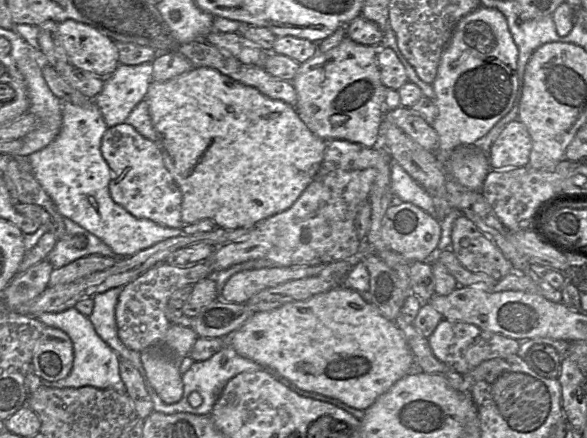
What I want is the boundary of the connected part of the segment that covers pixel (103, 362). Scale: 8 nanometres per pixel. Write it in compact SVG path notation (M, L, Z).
M75 307L62 312L44 312L36 316L45 326L58 328L70 337L73 343L73 366L70 374L59 381L49 382L40 377L43 386L49 388L78 388L92 386L98 389L114 389L126 394L126 386L120 377L120 357L97 334L90 319Z

